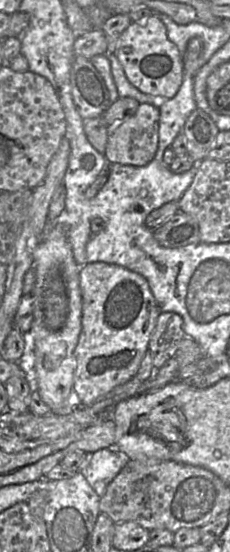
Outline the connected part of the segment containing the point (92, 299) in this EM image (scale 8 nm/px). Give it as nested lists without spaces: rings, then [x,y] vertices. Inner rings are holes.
[[[105,262],[86,263],[81,267],[79,279],[82,295],[82,329],[75,348],[77,368],[73,389],[82,406],[89,406],[115,387],[136,376],[141,361],[148,351],[150,338],[161,310],[147,280],[122,266]]]

